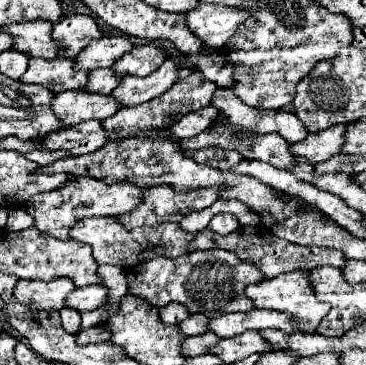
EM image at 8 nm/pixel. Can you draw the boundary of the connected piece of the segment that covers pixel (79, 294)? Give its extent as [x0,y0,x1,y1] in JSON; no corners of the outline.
[64,285,108,313]

